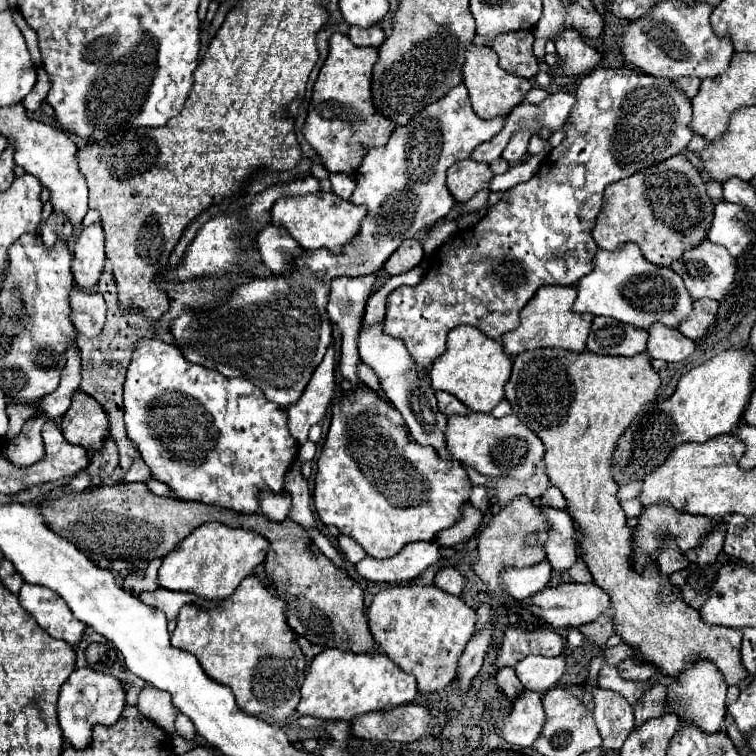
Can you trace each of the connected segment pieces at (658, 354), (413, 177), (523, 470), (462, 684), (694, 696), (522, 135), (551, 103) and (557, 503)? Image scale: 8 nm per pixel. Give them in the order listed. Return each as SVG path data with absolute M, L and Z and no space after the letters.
M661 322L649 328L647 352L651 354L651 358L659 358L665 362L679 362L691 356L693 350L695 350L695 342L685 338L679 330L667 328Z
M465 84L455 86L447 92L439 102L429 104L425 110L417 112L407 126L399 126L389 142L381 148L373 148L363 158L363 164L357 170L357 188L351 196L353 204L365 204L367 216L361 222L361 232L353 240L353 244L343 254L331 254L329 250L313 250L307 256L297 258L297 268L293 268L287 276L269 276L269 278L253 278L251 282L243 284L241 288L233 290L229 302L219 306L215 312L209 314L193 314L185 310L173 322L173 336L179 344L179 350L185 358L193 364L201 364L205 368L213 368L223 376L241 376L259 386L259 390L267 396L267 400L275 402L283 410L295 404L305 386L309 384L315 368L323 360L325 350L331 344L331 320L327 316L325 304L331 280L337 276L365 276L375 274L387 258L403 244L405 238L417 238L417 234L437 220L445 218L453 208L455 200L449 194L445 184L447 168L453 166L457 160L469 158L471 152L483 144L485 140L493 138L501 132L505 118L495 120L481 120L469 102Z
M471 412L467 416L449 416L447 424L447 450L457 462L463 462L483 476L529 480L535 474L537 462L545 456L545 446L533 430L523 426L515 414L495 418L493 414Z
M483 630L479 634L475 634L463 656L459 658L459 666L457 666L457 682L459 682L459 692L465 694L469 690L469 684L473 680L473 676L479 672L481 664L483 664L483 658L485 658L485 652L491 644L491 638L493 638L493 630Z
M695 660L687 670L683 670L675 682L667 686L667 700L677 702L677 716L693 722L707 734L713 734L721 728L723 718L727 714L727 684L723 680L723 674L717 670L717 666L709 660Z
M519 130L517 134L513 134L511 142L509 142L507 148L503 150L503 158L509 162L509 166L519 164L519 162L527 156L529 138L531 138L531 132L527 132L527 130Z
M567 92L551 94L547 100L543 100L539 104L539 108L541 108L539 122L545 128L551 128L555 132L559 126L563 126L565 118L573 110L573 106L575 106L575 94L567 94Z
M555 486L547 488L547 492L545 492L541 498L543 498L543 504L549 504L551 508L561 508L561 510L565 510L565 498L563 498L561 490L557 490Z

